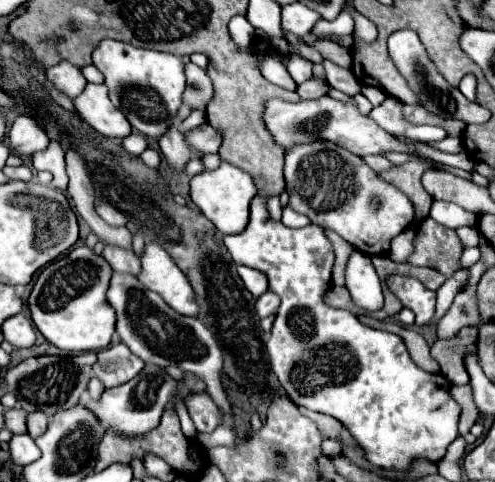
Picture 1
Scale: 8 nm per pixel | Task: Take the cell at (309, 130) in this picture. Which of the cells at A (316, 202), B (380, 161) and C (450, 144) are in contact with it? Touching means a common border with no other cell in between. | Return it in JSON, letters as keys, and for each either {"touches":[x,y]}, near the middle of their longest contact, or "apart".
{"A":{"touches":[329,140]},"B":{"touches":[373,153]},"C":{"touches":[446,151]}}

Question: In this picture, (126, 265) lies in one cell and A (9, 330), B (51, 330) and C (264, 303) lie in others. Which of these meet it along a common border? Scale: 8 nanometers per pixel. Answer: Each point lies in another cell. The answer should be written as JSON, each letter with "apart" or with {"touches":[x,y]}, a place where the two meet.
{"A":"apart","B":{"touches":[108,262]},"C":"apart"}

